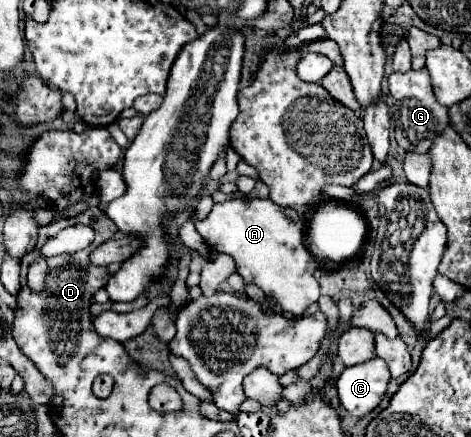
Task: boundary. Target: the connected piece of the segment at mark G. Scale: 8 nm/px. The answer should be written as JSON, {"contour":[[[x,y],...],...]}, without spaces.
{"contour":[[[427,69],[409,71],[409,73],[391,73],[389,95],[393,99],[391,115],[395,121],[395,139],[399,147],[403,147],[405,151],[427,153],[435,137],[439,137],[439,133],[443,133],[443,129],[449,125],[449,109],[435,101],[435,93]]]}

